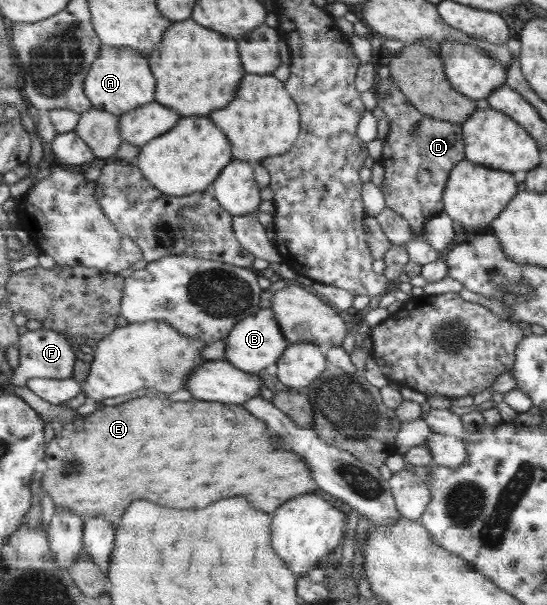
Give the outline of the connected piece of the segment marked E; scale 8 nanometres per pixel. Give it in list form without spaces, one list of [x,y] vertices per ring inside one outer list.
[[[149,394],[119,406],[103,407],[90,415],[77,416],[48,446],[45,459],[48,470],[44,472],[42,488],[52,496],[57,510],[72,510],[86,522],[94,517],[106,517],[117,525],[116,520],[122,520],[130,502],[140,498],[170,508],[206,508],[220,498],[244,494],[252,498],[250,502],[257,510],[272,514],[292,498],[320,492],[311,466],[292,450],[272,448],[268,440],[274,432],[242,406],[195,398],[189,402],[174,402]]]

